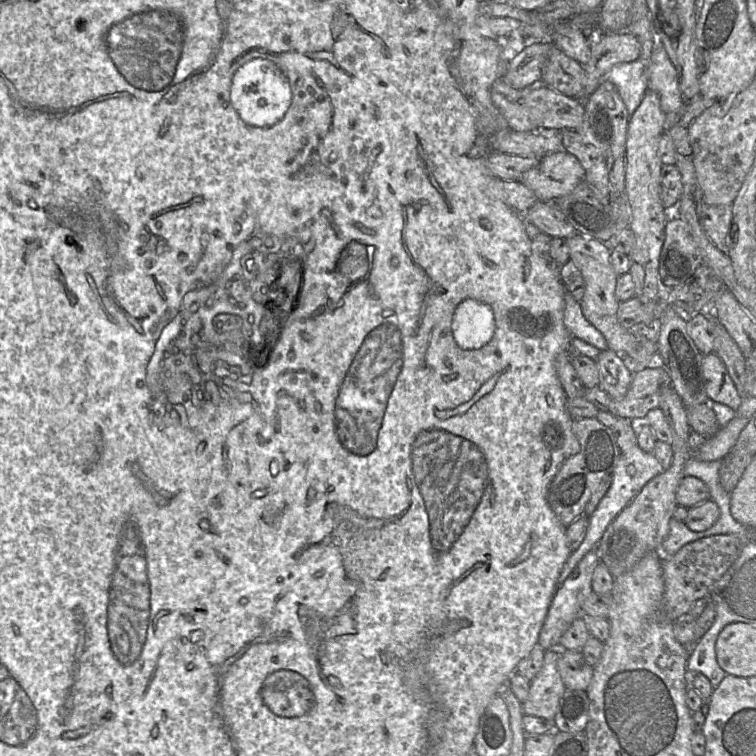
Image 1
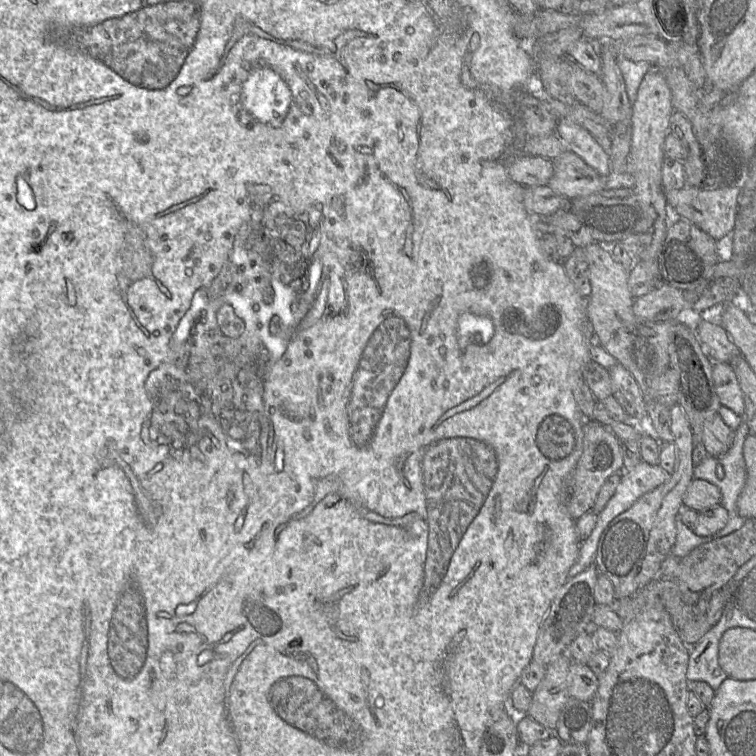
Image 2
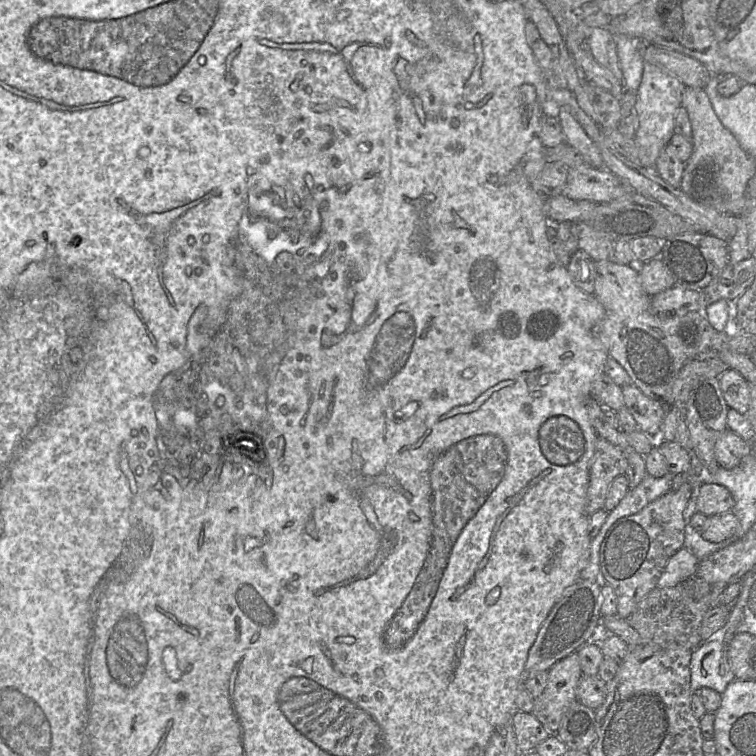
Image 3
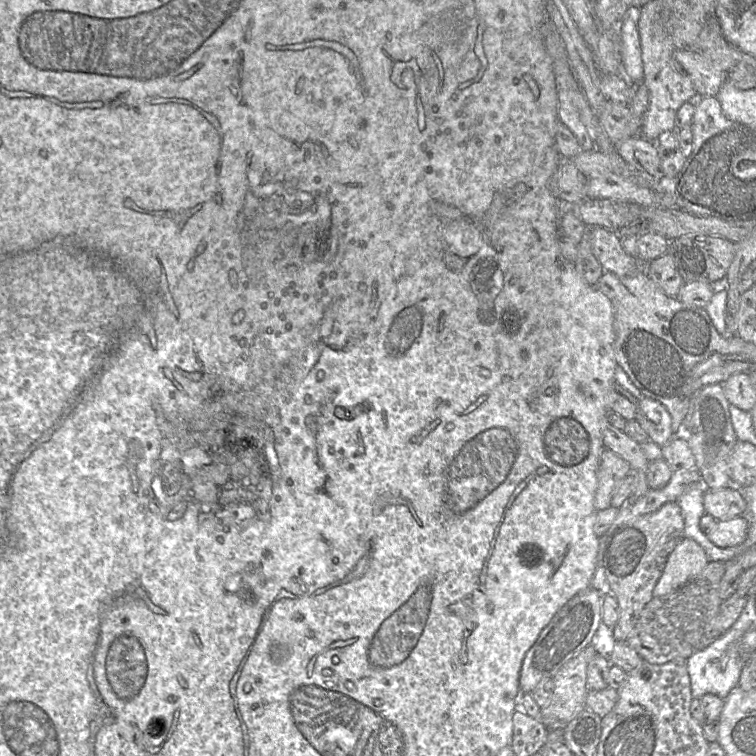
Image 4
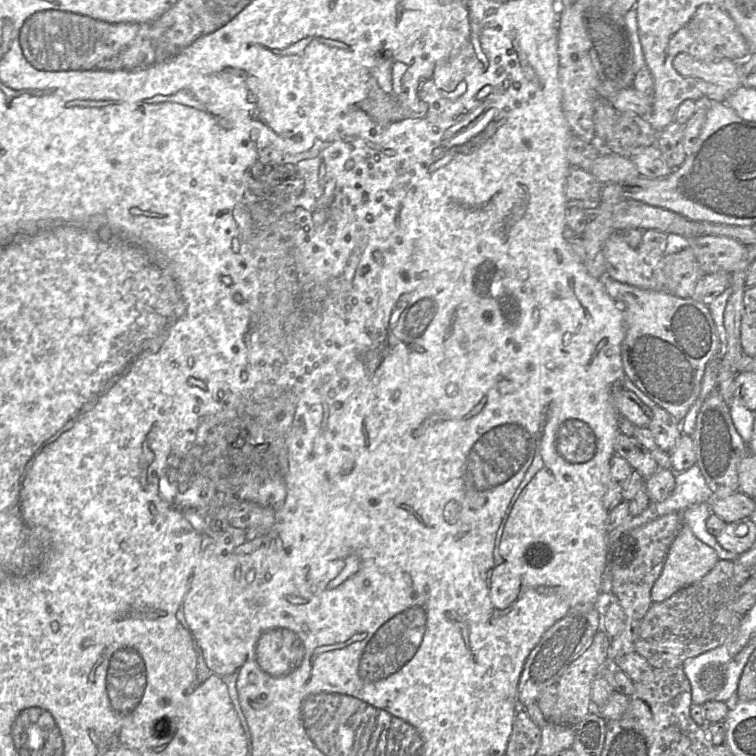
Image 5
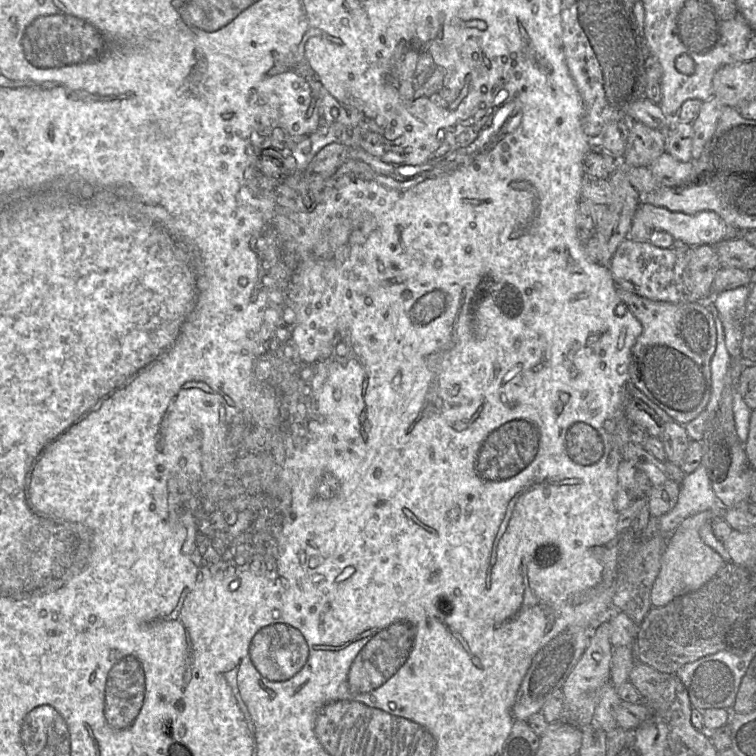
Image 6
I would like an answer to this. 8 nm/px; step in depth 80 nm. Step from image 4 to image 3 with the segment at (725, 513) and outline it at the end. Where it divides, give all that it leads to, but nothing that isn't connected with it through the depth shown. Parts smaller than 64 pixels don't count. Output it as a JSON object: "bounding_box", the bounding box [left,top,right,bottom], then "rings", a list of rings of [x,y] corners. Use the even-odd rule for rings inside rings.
{"bounding_box":[696,484,735,517],"rings":[[[701,484],[696,499],[697,512],[706,517],[731,512],[735,505],[732,494],[718,484]]]}

